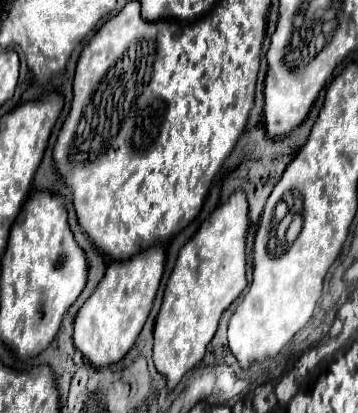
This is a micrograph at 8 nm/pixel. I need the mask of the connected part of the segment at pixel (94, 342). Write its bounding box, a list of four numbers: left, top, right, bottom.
[73,247,165,367]

